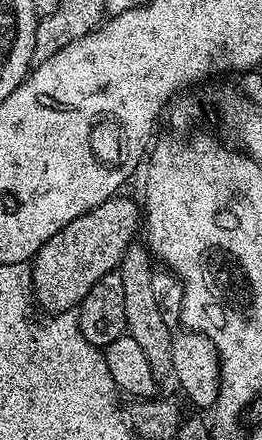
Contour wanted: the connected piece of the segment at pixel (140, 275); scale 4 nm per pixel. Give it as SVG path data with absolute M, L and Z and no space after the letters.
M133 241L126 249L118 268L122 277L124 298L126 300L126 325L127 334L142 345L142 353L146 353L146 361L150 361L150 369L157 377L164 375L171 376L172 368L172 339L173 328L168 328L168 323L164 320L165 312L158 305L154 298L154 289L157 284L154 281L154 259L150 254L149 248L143 242Z

